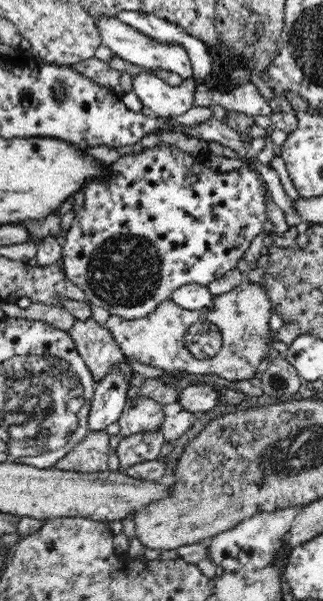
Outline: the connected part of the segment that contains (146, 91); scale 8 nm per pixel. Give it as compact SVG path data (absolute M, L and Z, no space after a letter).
M143 72L132 77L132 92L140 99L144 107L152 109L158 118L176 117L186 113L194 105L194 91L198 84L193 79L186 79L179 87L170 87L154 72Z

